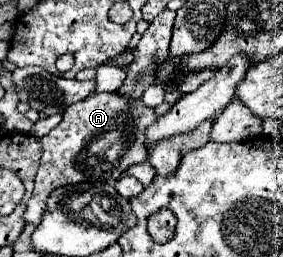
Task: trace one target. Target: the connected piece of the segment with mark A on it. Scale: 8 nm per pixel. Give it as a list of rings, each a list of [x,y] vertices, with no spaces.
[[[113,92],[93,94],[83,102],[67,106],[63,120],[41,138],[43,156],[39,172],[35,176],[33,196],[29,200],[29,210],[25,212],[27,224],[41,222],[45,210],[45,200],[53,188],[79,182],[109,182],[119,180],[121,172],[133,164],[147,160],[145,152],[145,128],[155,120],[153,108],[141,104],[141,100],[131,100]]]

